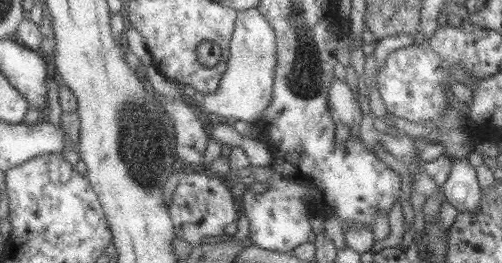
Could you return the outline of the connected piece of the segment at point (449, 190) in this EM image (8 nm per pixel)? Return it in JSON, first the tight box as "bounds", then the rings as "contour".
{"bounds":[442,157,482,213],"contour":[[[467,157],[452,158],[452,170],[442,190],[447,203],[451,203],[459,213],[478,212],[482,200],[482,189],[476,169],[471,166]]]}

